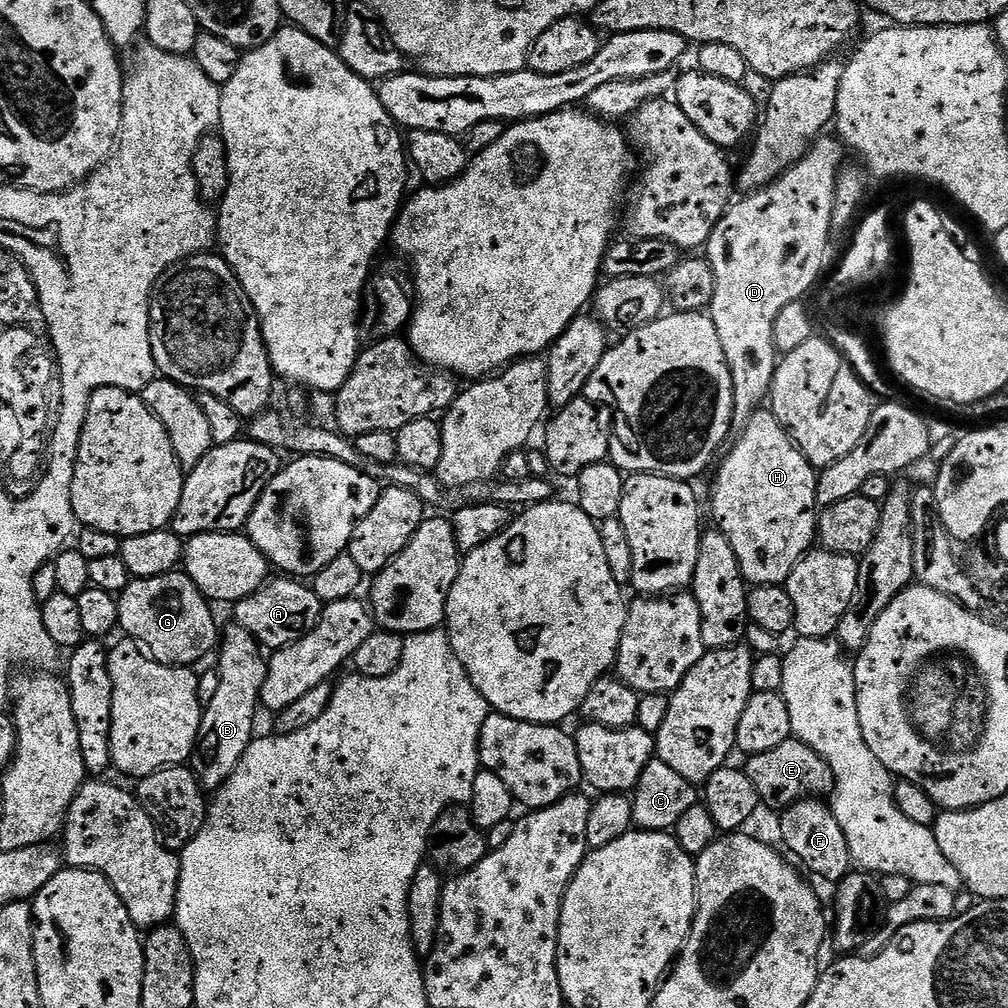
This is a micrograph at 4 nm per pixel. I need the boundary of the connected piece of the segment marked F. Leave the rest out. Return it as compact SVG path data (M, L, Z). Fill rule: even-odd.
M809 798L783 809L780 816L780 836L784 844L820 880L842 881L853 867L852 855L846 846L846 834L838 826L831 807L823 799Z

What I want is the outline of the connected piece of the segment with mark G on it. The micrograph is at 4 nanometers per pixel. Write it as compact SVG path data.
M177 570L158 574L154 578L132 579L124 592L119 593L120 623L124 628L123 635L139 642L150 653L153 660L173 666L196 666L196 663L215 649L218 644L218 628L216 632L216 616L212 613L213 605L208 597L203 596L188 577L187 572Z

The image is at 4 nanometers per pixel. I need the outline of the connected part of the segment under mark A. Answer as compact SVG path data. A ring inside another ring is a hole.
M296 578L269 579L263 588L254 594L237 600L234 605L235 623L241 624L265 649L275 650L298 642L310 630L314 630L324 613L324 604L307 583Z

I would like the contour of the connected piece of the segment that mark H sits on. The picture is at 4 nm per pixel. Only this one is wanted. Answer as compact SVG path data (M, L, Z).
M771 410L755 412L735 439L736 445L727 449L728 457L719 461L720 473L712 484L712 512L720 523L718 530L730 538L734 558L738 558L738 566L749 585L787 585L794 566L810 551L818 536L817 469L800 453Z

